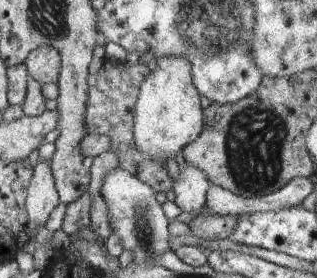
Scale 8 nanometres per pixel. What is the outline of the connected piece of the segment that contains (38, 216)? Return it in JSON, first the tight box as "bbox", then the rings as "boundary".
{"bbox":[26,160,61,238],"boundary":[[[39,160],[33,171],[30,187],[27,189],[28,197],[26,198],[28,216],[26,230],[30,233],[31,238],[38,236],[40,228],[46,226],[51,213],[61,203],[49,162]]]}

